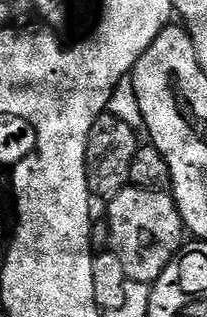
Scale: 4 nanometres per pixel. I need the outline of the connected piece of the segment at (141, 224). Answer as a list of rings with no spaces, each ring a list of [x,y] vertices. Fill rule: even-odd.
[[[130,186],[114,200],[108,201],[107,208],[111,251],[119,258],[119,262],[123,262],[123,270],[127,270],[130,280],[152,285],[186,243],[187,229],[181,220],[176,200],[169,192],[152,192]]]

